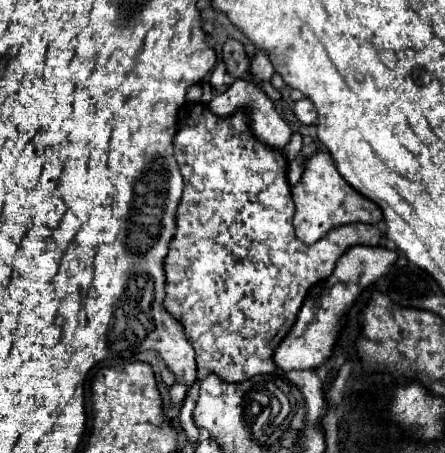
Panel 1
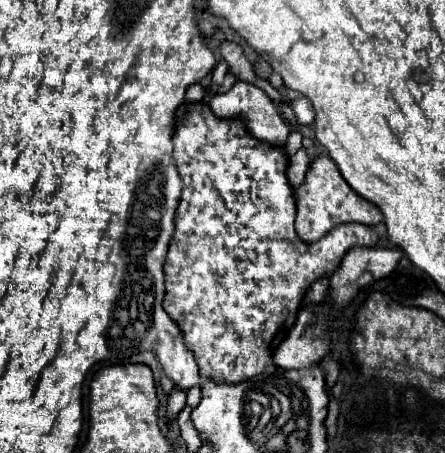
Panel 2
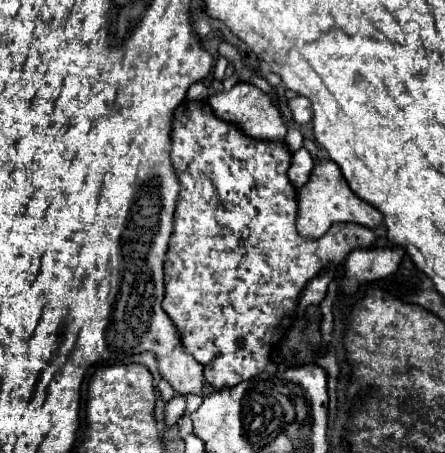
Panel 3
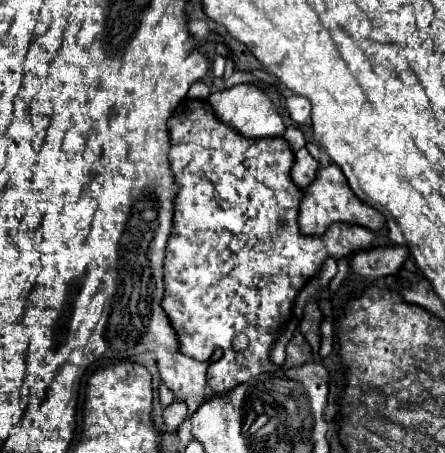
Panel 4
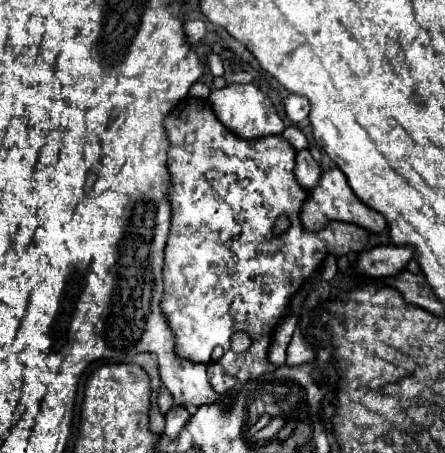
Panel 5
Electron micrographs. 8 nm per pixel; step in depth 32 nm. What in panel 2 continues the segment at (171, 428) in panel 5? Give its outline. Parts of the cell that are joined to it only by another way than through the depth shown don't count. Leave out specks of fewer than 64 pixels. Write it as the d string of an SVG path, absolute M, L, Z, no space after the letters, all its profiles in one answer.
M174 388L174 392L168 398L168 410L166 410L168 422L172 422L174 418L178 418L178 414L184 410L184 406L186 406L186 394L182 394L180 390Z

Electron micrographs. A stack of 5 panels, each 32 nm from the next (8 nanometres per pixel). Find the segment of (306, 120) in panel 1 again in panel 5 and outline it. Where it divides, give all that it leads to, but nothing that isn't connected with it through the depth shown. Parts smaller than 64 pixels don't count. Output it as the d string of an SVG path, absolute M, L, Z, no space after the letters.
M290 94L286 100L284 100L284 112L286 116L290 118L290 122L298 124L302 120L308 118L308 112L310 112L310 104L304 96L298 96L298 94Z

